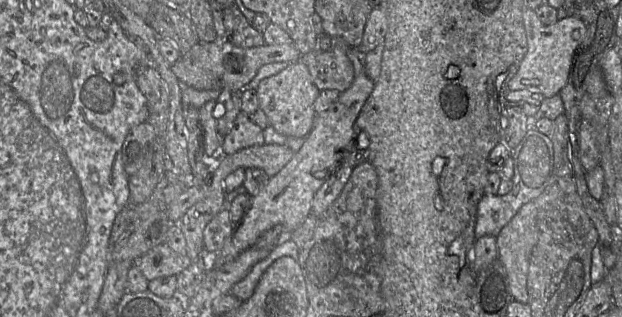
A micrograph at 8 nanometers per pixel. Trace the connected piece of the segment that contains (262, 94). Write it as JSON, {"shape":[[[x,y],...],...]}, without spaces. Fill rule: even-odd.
{"shape":[[[298,60],[288,64],[279,73],[264,78],[258,88],[259,103],[270,125],[280,134],[289,137],[306,138],[317,117],[314,104],[320,94],[306,64]]]}

